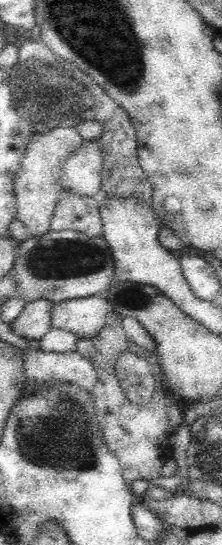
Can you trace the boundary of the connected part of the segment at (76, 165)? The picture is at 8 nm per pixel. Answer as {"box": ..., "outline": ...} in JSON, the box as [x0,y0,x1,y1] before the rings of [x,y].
{"box":[59,140,102,197],"outline":[[[96,140],[88,141],[80,149],[70,154],[63,165],[62,173],[59,175],[64,190],[92,197],[101,189],[102,152],[100,151],[102,151],[102,148],[98,144]]]}

